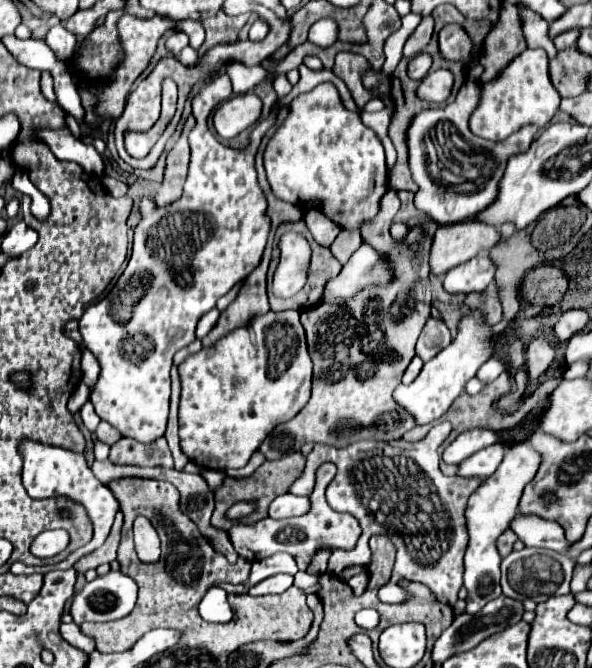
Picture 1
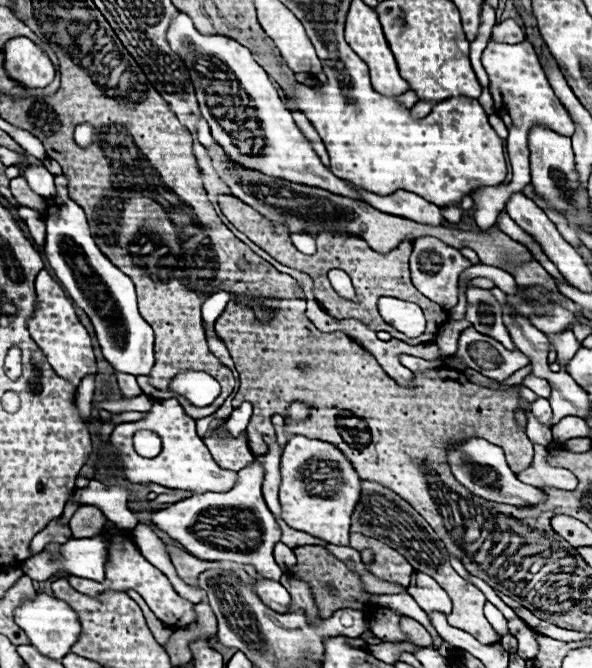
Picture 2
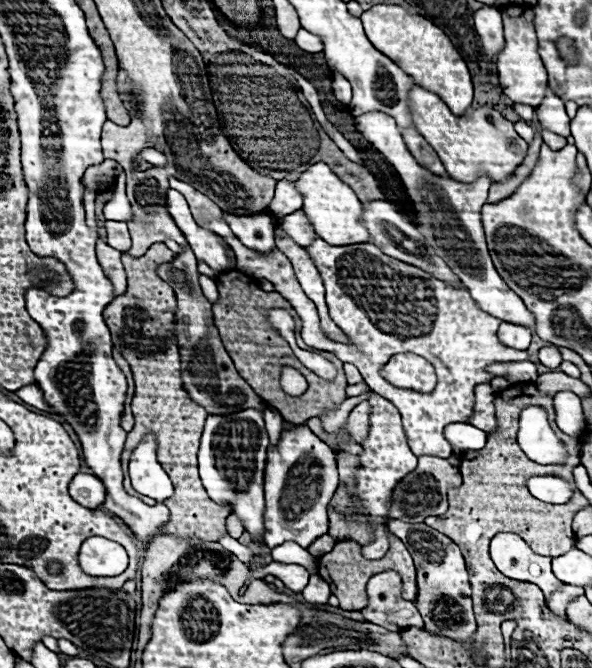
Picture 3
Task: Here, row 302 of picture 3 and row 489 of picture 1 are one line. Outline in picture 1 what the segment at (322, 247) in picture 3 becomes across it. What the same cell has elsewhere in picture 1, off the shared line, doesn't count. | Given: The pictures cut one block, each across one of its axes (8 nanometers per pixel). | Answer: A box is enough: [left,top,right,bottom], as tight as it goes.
[290,422,486,606]

